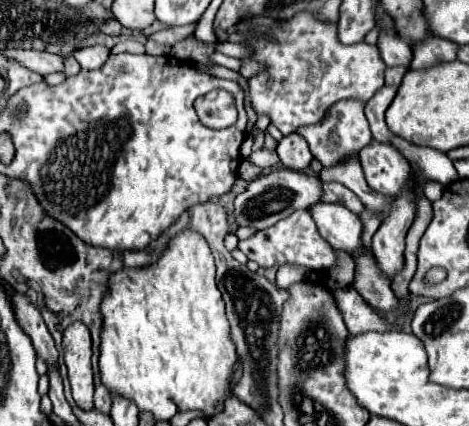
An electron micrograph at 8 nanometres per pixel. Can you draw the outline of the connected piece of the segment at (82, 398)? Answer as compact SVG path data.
M80 323L68 325L64 329L64 339L62 339L62 349L64 349L64 363L68 367L68 379L72 385L72 395L74 401L82 409L94 409L92 403L92 393L94 393L94 383L92 383L92 339L88 327Z

